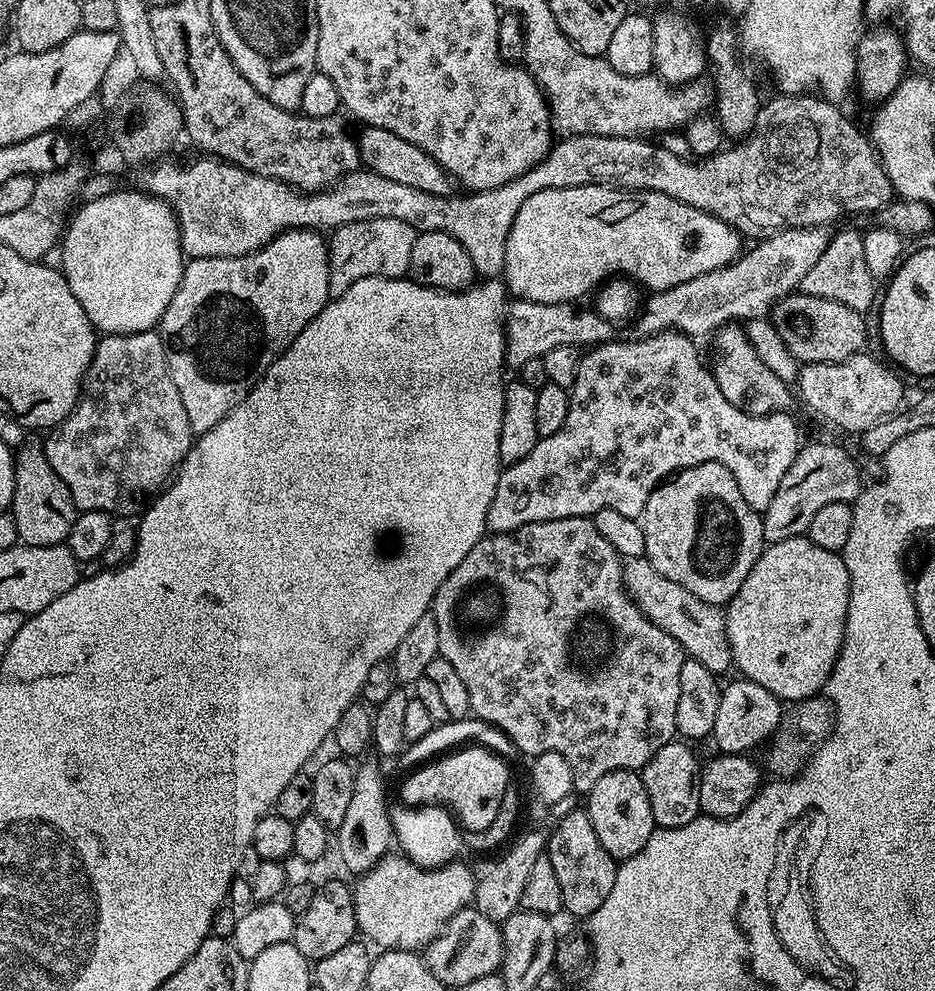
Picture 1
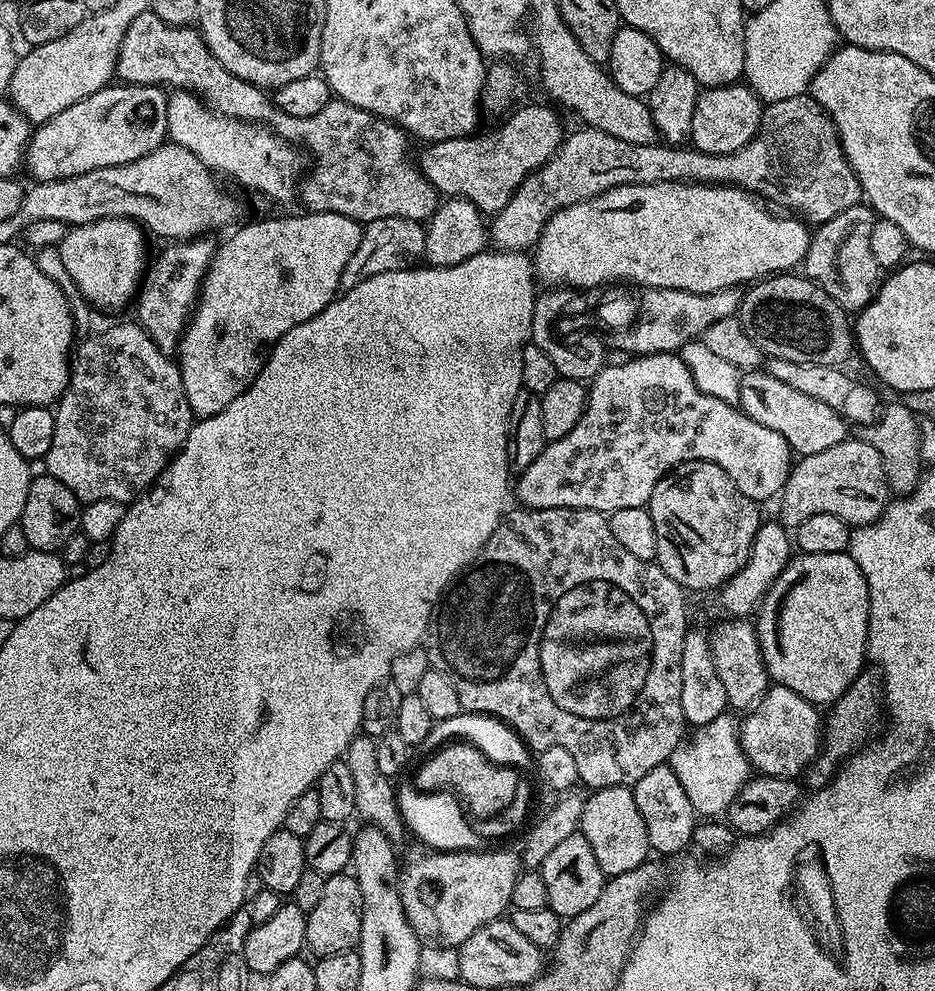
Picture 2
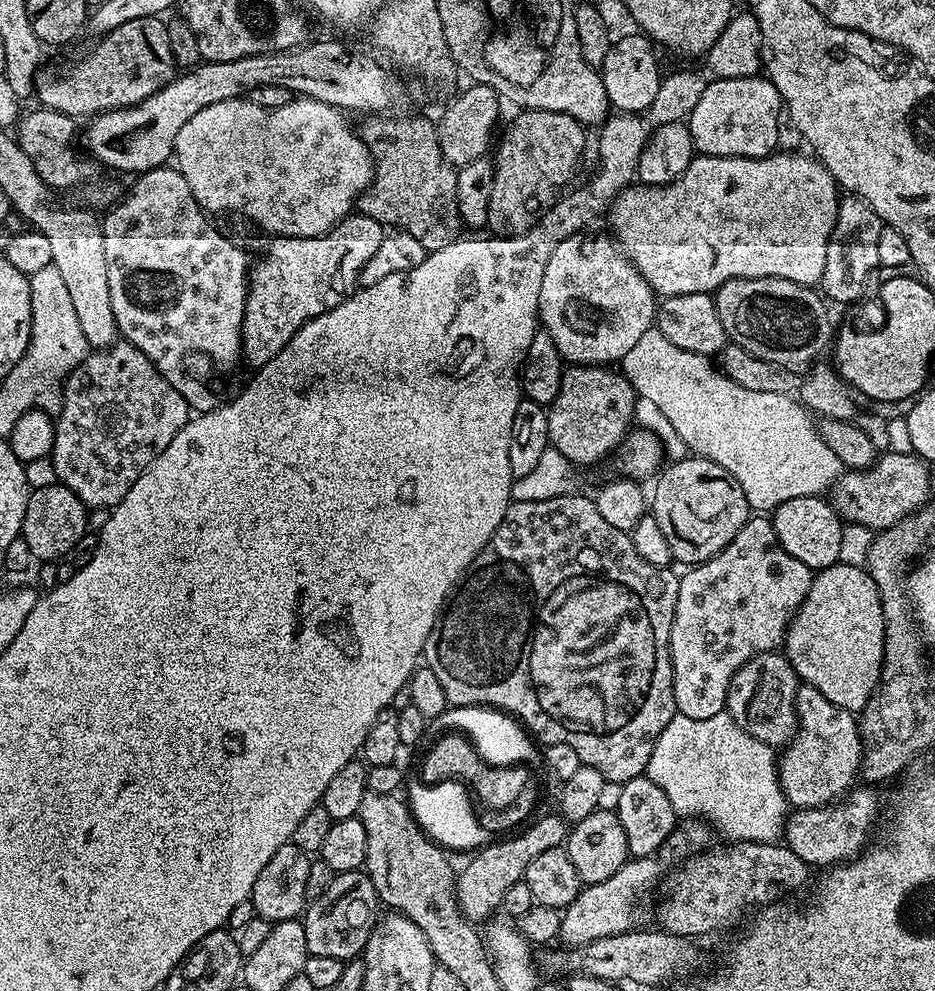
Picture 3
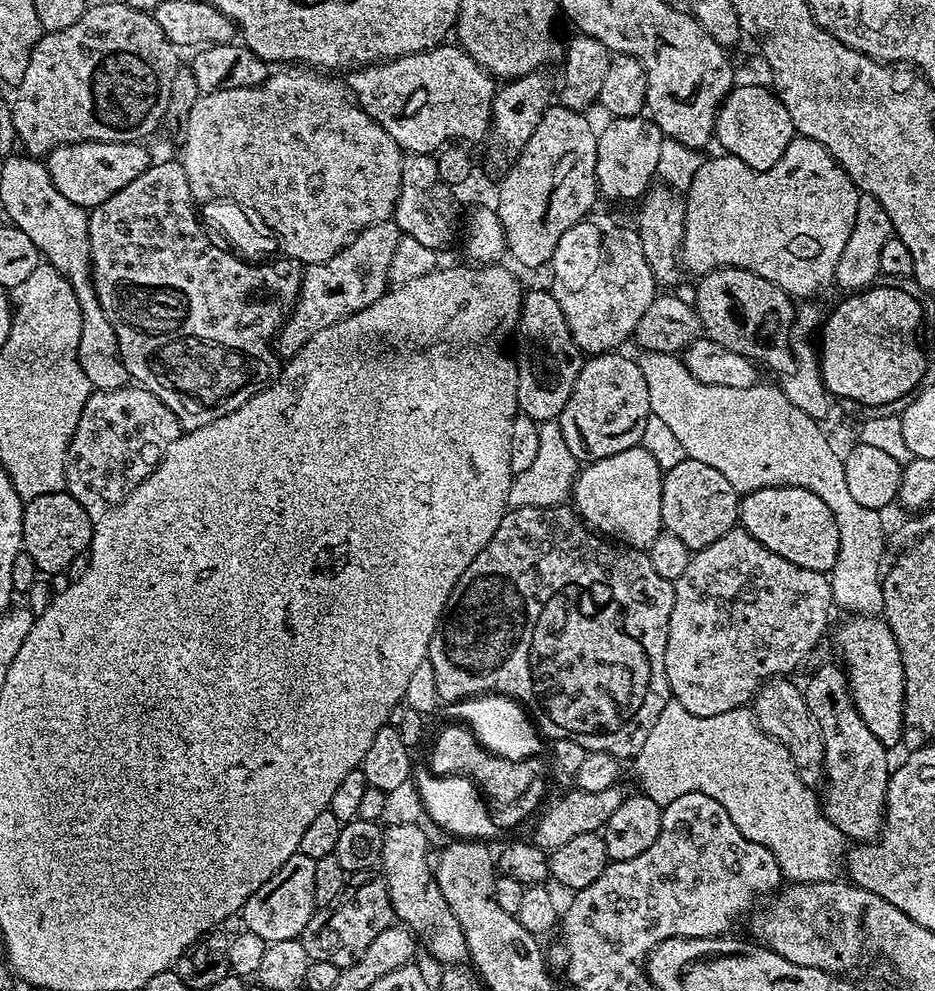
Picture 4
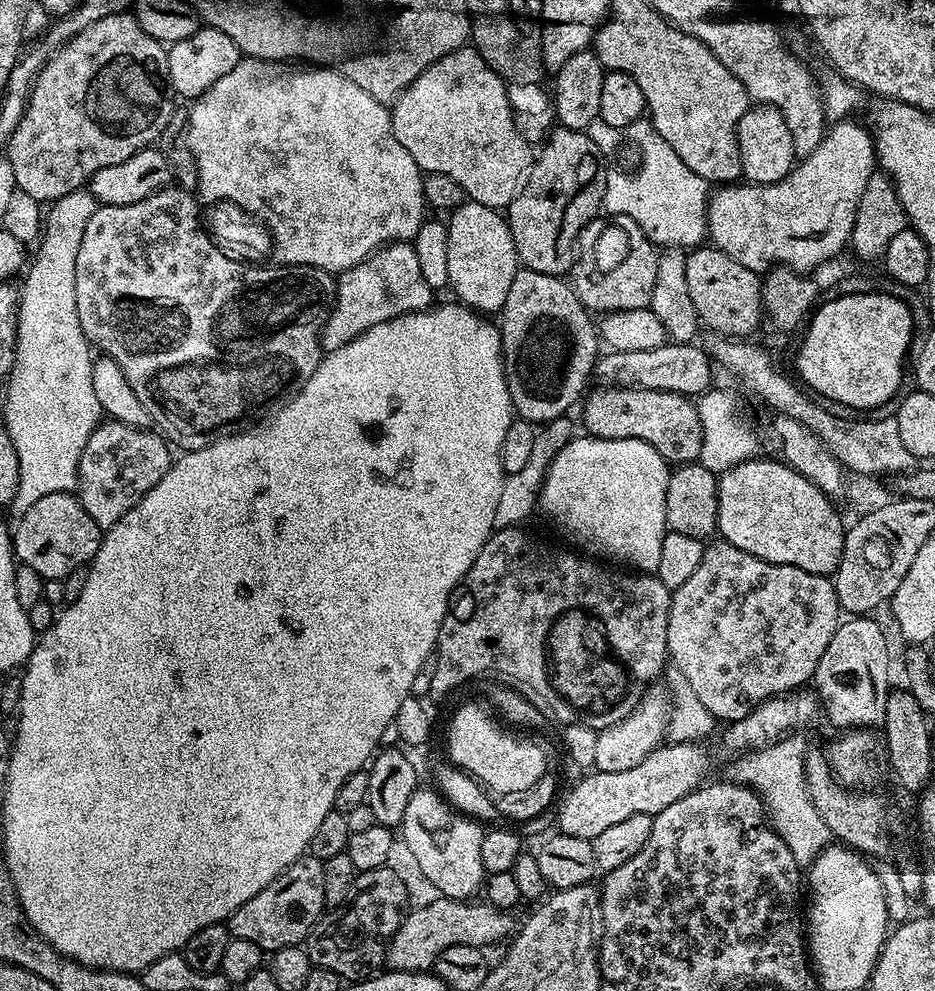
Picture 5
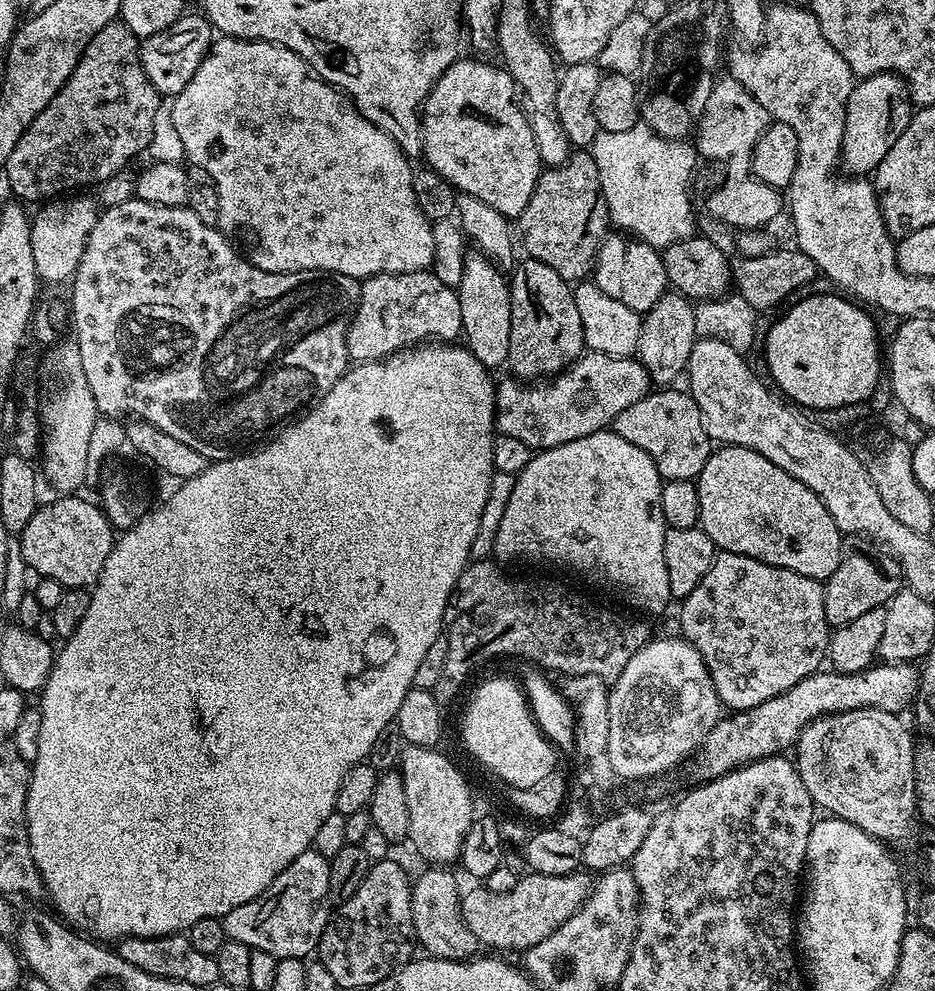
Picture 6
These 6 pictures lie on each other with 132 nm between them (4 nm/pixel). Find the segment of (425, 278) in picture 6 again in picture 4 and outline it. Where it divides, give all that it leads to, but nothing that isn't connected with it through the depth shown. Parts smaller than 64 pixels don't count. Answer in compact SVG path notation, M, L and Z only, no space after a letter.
M389 218L364 228L341 252L334 254L334 258L321 264L307 265L303 269L304 277L300 283L300 295L297 296L292 311L288 313L274 341L277 357L291 358L294 354L298 354L298 350L302 350L302 346L306 346L306 342L310 342L310 338L314 338L314 334L318 334L318 330L326 330L326 326L334 326L334 322L358 310L366 310L366 306L378 302L378 298L382 298L390 287L388 278L390 261L394 258L394 249L398 246L401 235L395 219Z

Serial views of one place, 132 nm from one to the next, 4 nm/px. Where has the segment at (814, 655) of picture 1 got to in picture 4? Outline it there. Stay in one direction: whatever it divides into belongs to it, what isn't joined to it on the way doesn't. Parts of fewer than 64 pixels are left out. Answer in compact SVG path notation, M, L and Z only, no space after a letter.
M852 614L840 628L836 640L840 643L840 656L843 667L848 677L848 690L852 693L852 701L870 734L878 738L884 747L895 749L896 743L901 743L904 731L904 667L902 666L902 654L898 650L898 642L890 630L887 620L879 615Z

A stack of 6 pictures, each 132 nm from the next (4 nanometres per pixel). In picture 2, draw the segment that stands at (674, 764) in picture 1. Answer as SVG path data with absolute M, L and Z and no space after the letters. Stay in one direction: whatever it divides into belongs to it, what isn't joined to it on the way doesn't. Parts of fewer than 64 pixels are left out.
M669 763L654 766L650 774L642 774L642 778L638 778L638 782L632 788L632 793L634 802L638 802L642 822L646 822L646 838L653 853L661 852L664 856L672 856L692 844L698 813Z

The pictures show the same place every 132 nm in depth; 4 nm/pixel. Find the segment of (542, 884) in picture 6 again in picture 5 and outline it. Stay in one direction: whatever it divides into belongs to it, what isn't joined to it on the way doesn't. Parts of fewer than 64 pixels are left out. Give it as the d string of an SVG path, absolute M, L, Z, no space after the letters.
M440 896L435 899L430 901L425 908L414 909L415 907L413 907L405 915L404 921L398 926L394 938L388 944L386 964L389 969L397 972L423 972L431 969L435 965L438 954L442 954L442 950L450 950L450 946L461 944L462 946L487 949L489 947L488 944L496 944L499 940L504 939L507 941L513 935L514 924L512 928L513 913L511 911L495 908L495 906L487 902L472 904L476 902L473 902L471 899L452 900L449 896Z

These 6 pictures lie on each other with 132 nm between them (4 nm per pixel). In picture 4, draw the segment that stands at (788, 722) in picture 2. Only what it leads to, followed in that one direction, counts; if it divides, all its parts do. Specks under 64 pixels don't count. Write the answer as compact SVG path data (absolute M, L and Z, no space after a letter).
M839 663L824 664L808 680L808 685L803 685L804 701L808 704L810 714L820 728L820 737L824 743L824 770L822 773L822 809L824 816L833 826L841 831L845 838L854 839L856 842L872 842L881 835L882 825L886 815L884 798L888 793L888 777L890 763L888 764L889 749L884 747L874 734L862 722L858 710L852 701L852 693L848 690L848 677L845 669Z

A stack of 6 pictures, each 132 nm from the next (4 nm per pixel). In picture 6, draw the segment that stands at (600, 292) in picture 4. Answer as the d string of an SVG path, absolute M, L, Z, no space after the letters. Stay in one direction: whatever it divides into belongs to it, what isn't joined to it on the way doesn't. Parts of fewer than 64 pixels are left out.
M624 234L612 235L605 235L600 243L600 250L596 254L594 283L596 287L607 290L615 300L630 306L630 310L641 314L649 312L670 288L663 255L641 239L629 238Z

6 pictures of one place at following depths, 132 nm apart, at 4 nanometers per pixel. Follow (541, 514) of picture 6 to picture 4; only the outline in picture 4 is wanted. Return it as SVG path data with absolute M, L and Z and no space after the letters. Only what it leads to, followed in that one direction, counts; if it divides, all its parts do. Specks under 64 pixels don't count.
M637 446L630 450L622 450L622 454L614 454L610 458L585 463L579 469L576 482L572 485L571 499L576 511L580 513L580 519L601 537L611 538L630 548L647 550L662 530L663 481L659 462L644 449L644 446Z

